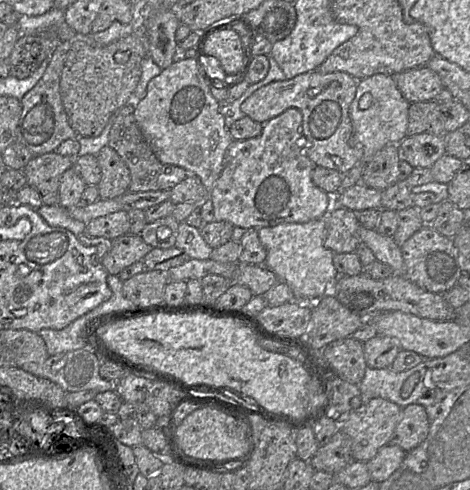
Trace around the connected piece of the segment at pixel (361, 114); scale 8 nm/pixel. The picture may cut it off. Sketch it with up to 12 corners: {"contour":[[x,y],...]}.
{"contour":[[391,75],[358,80],[349,114],[363,164],[407,136]]}

